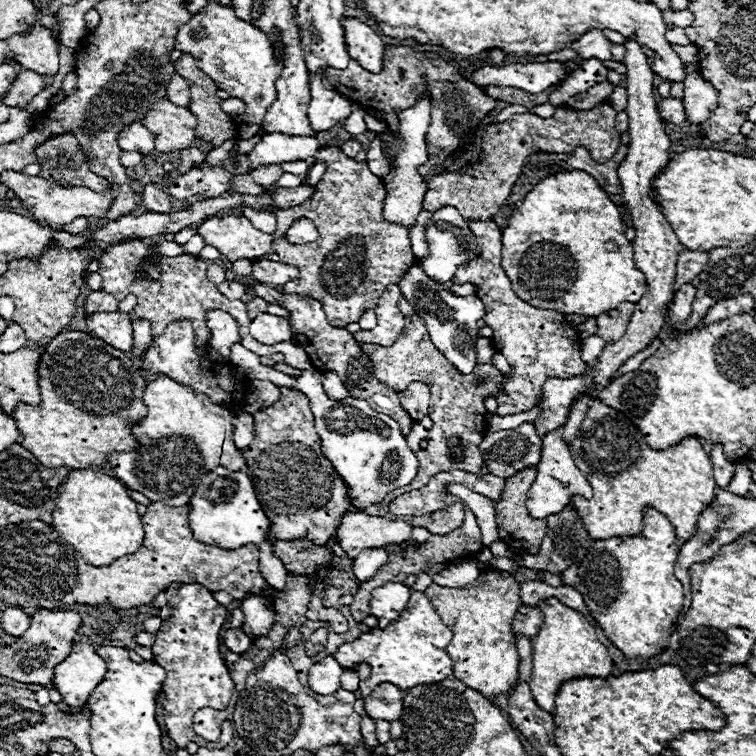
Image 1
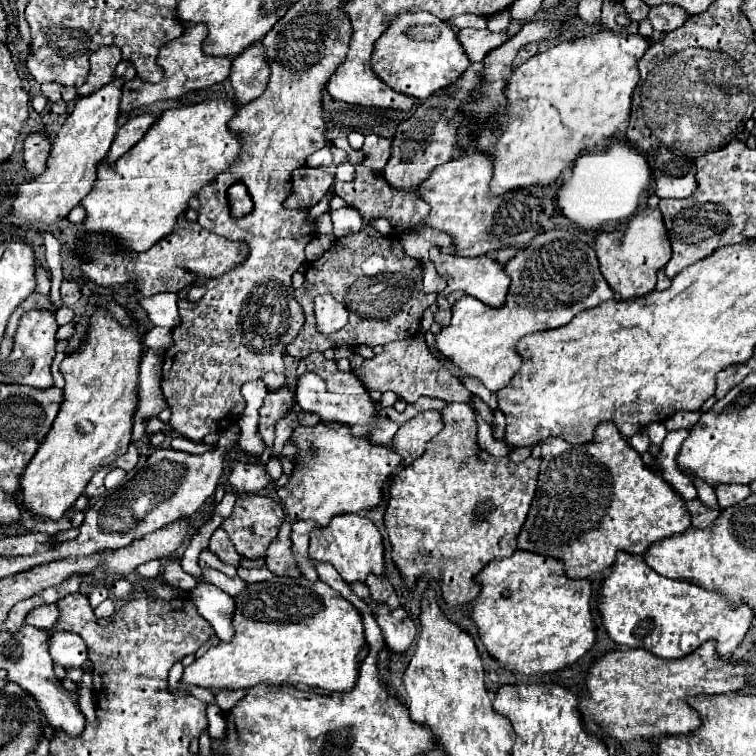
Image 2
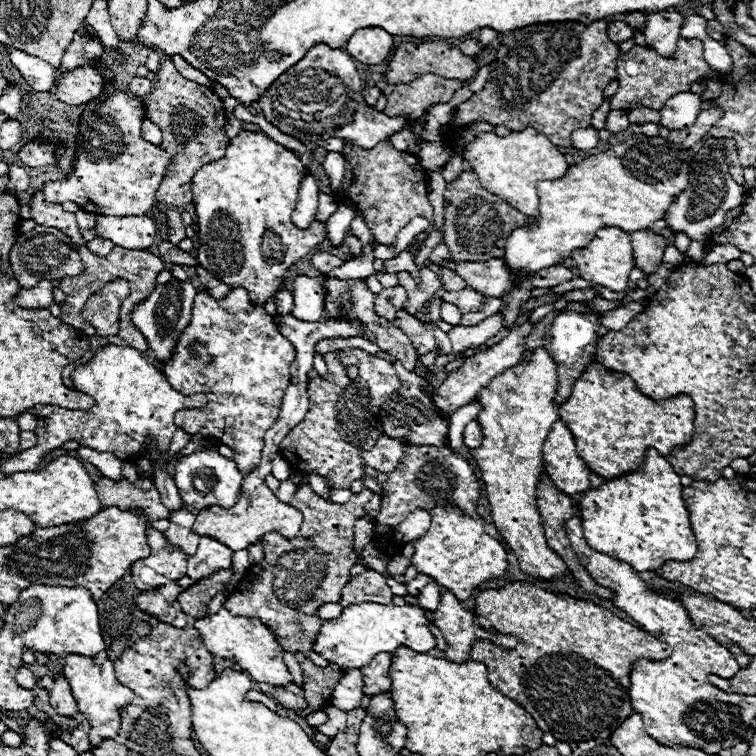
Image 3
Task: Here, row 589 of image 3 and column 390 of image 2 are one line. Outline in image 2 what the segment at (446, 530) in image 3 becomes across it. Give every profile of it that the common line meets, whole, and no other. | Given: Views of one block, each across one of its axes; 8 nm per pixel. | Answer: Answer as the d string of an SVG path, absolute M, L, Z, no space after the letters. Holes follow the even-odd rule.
M318 422L316 426L300 426L294 430L292 440L300 448L302 460L294 466L288 484L278 488L278 496L284 502L286 514L294 520L314 520L320 526L330 524L338 514L366 512L382 502L382 486L390 474L402 464L402 456L390 446L372 444L368 438L358 438L346 424ZM308 448L316 448L316 456L308 454Z

